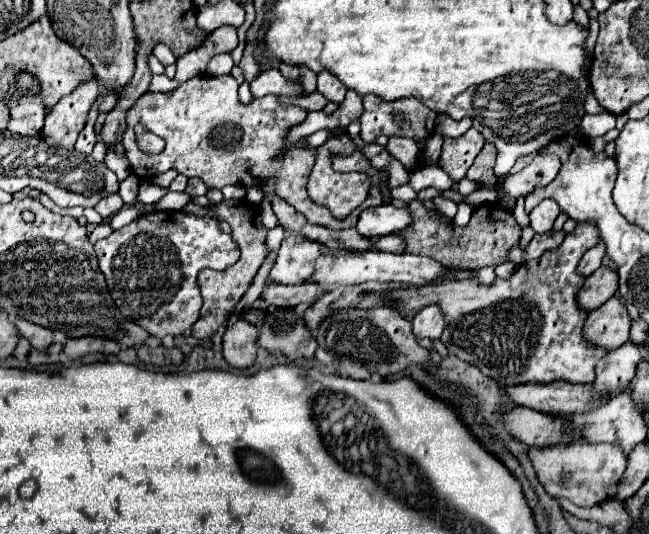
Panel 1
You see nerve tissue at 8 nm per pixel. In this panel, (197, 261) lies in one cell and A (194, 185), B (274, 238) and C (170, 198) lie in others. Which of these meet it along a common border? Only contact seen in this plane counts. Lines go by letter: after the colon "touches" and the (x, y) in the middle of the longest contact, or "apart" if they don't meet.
A: apart
B: apart
C: touches (168, 210)

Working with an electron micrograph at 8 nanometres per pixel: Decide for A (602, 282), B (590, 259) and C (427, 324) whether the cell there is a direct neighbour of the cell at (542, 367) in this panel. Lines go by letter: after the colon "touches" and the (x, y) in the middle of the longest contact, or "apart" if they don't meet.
A: touches (577, 297)
B: touches (582, 256)
C: touches (441, 310)

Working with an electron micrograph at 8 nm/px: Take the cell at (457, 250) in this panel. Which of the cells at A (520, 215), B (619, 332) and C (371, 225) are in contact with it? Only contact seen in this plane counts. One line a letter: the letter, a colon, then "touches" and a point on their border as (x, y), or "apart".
A: touches (515, 219)
B: apart
C: touches (409, 220)

